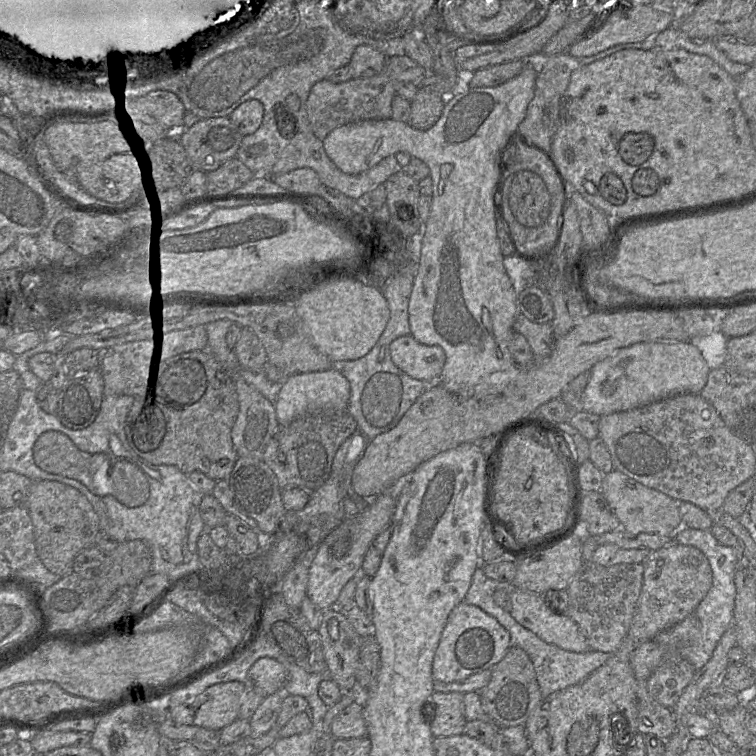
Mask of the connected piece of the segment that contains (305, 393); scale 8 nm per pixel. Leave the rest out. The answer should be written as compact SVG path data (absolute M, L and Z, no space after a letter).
M333 368L324 371L296 373L286 378L278 393L275 403L276 417L282 426L288 425L293 420L313 411L346 411L349 398L349 381Z

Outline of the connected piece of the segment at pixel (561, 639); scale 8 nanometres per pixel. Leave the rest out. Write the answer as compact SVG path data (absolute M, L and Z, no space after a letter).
M510 587L510 615L541 640L570 652L590 650L578 625L565 614L556 614L542 595Z

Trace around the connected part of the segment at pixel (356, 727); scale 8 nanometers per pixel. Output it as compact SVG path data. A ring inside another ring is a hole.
M355 701L337 715L330 727L330 735L335 739L350 739L367 736L367 726L363 716L364 704Z

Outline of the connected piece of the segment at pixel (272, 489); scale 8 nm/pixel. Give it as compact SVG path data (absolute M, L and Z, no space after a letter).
M239 456L227 481L232 492L232 500L239 512L257 522L259 533L275 536L287 510L277 477L263 459Z

